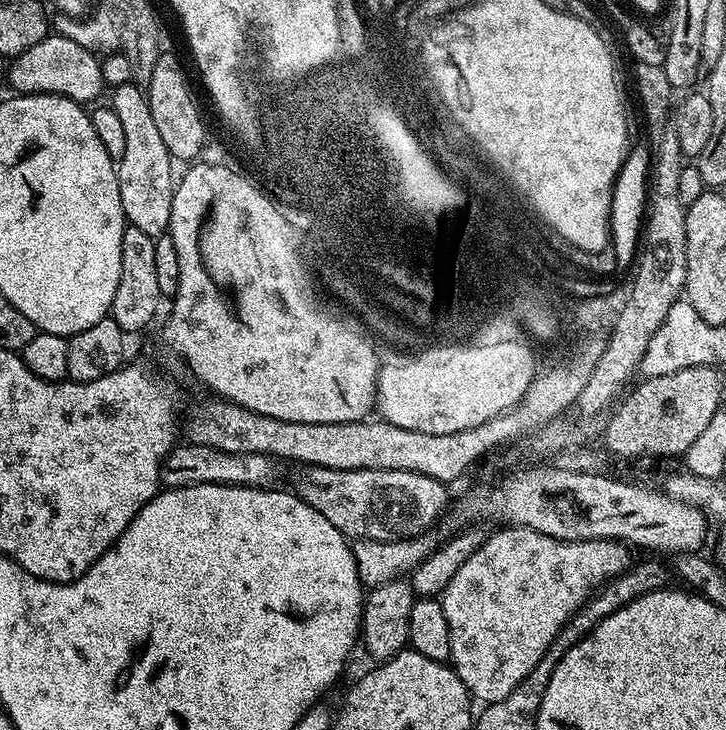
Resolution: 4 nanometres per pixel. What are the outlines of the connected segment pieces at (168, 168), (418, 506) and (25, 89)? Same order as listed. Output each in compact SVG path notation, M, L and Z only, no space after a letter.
M131 81L115 87L111 93L110 107L121 121L126 141L125 153L117 163L124 216L131 227L143 230L155 238L168 229L174 187L174 162L159 135L143 89Z
M305 467L304 472L296 480L295 495L301 500L305 500L310 506L314 506L314 510L318 510L318 514L322 514L322 518L326 518L330 522L330 526L334 526L344 536L351 538L353 541L358 540L411 540L413 536L422 536L429 531L428 527L435 522L436 519L445 515L448 504L448 492L446 484L438 481L426 474L407 472L406 470L384 470L384 469L326 469Z
M49 34L42 38L42 42L38 42L38 46L30 46L30 50L11 61L12 69L8 72L8 80L15 93L41 92L47 96L65 96L84 106L87 105L87 100L98 99L100 91L106 88L101 63L101 57L90 49L80 46L68 37Z

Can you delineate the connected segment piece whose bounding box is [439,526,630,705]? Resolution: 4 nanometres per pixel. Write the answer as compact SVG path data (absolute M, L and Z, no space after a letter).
M504 526L499 530L501 532L493 531L489 535L488 541L478 550L474 550L474 554L470 554L470 558L466 558L466 563L463 566L458 566L458 574L454 574L454 578L450 578L446 590L439 597L440 605L444 607L446 614L446 626L450 626L451 667L456 669L458 678L462 678L469 696L481 705L493 704L506 698L506 694L510 694L510 690L514 690L514 686L518 686L518 682L522 682L522 678L526 678L526 674L530 674L530 670L534 670L534 666L538 666L538 662L542 662L542 654L546 654L546 650L554 642L556 635L564 629L565 622L586 603L593 591L610 578L621 576L630 567L627 552L629 549L618 540L555 540L529 528L515 526Z

